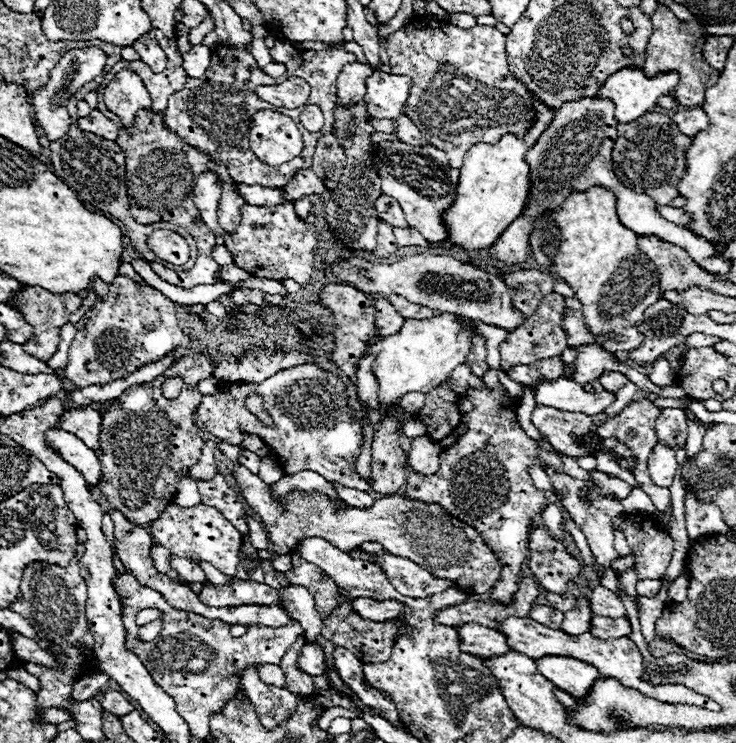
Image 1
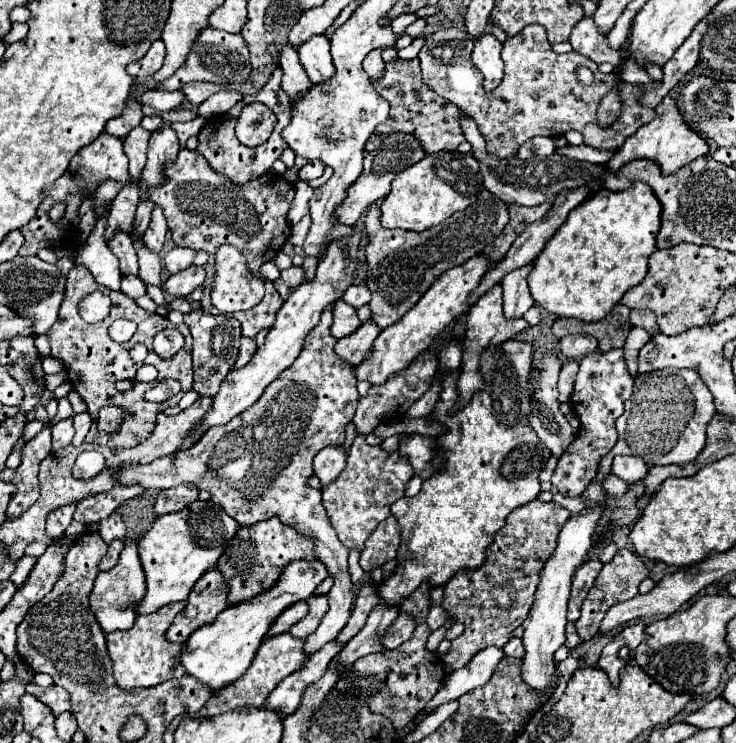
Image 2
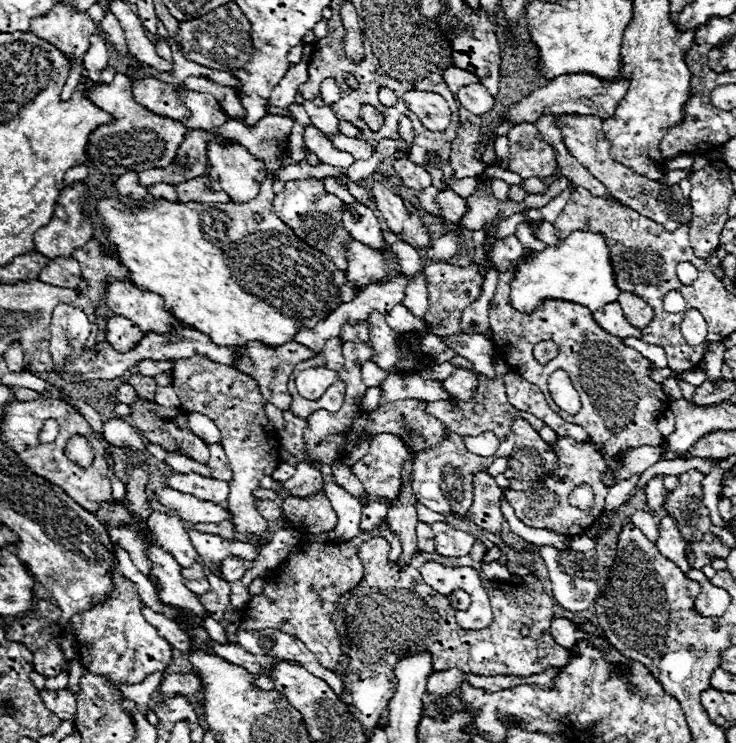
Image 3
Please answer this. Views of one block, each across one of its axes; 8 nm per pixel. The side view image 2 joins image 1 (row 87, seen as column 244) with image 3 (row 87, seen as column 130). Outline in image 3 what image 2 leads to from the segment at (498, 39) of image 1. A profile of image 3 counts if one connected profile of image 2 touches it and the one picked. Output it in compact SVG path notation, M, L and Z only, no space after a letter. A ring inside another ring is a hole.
M470 84L470 86L460 88L456 98L466 110L470 110L476 116L490 112L492 104L494 104L494 98L490 96L490 92L482 84Z

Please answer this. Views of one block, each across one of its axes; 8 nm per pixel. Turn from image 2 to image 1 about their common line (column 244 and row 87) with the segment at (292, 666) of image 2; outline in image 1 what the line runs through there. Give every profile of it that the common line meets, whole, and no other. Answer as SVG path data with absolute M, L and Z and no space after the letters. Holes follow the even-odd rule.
M658 4L656 8L656 14L652 16L652 24L654 24L654 30L646 46L646 62L642 70L646 72L646 76L654 76L658 72L678 72L680 82L676 84L676 88L672 88L670 96L682 106L690 106L690 108L702 106L706 88L714 86L720 74L708 64L704 64L704 58L702 58L702 48L708 38L708 34L704 32L704 24L700 24L698 20L682 22L662 4Z

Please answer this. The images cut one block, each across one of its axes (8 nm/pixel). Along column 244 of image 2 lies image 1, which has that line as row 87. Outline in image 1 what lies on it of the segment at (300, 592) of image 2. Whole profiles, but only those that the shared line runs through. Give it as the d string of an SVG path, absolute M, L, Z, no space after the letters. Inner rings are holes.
M624 68L622 72L608 76L604 86L598 90L596 98L612 100L616 106L614 118L618 122L630 122L648 112L660 96L670 94L670 90L676 84L678 84L676 72L646 78L642 70Z

